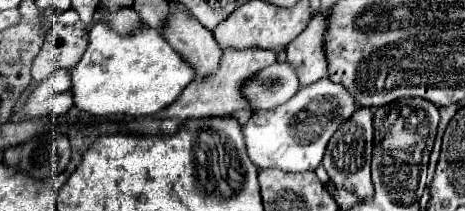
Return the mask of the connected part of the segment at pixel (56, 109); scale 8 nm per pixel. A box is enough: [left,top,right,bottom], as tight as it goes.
[24,69,72,117]

